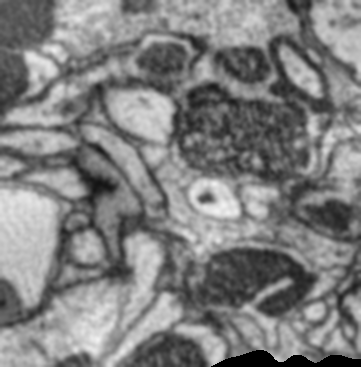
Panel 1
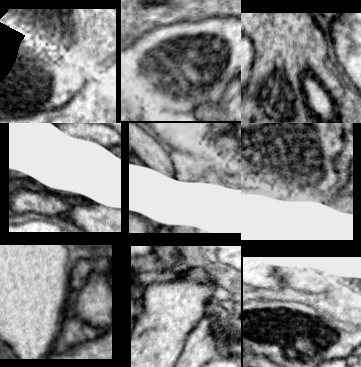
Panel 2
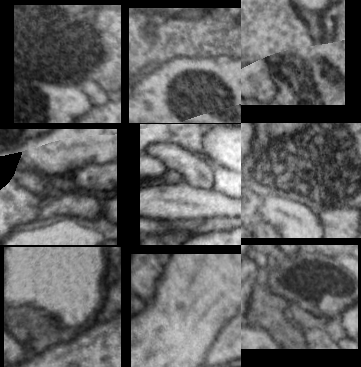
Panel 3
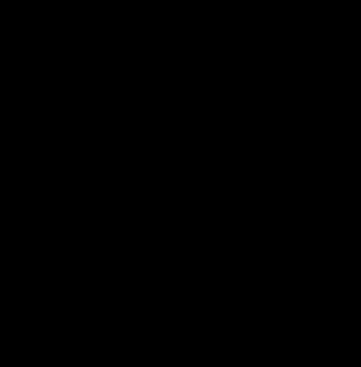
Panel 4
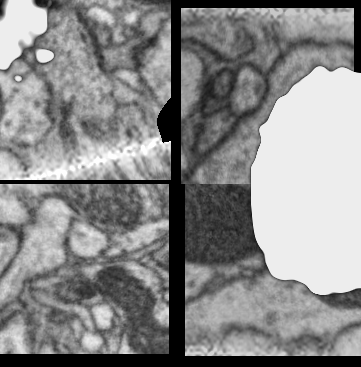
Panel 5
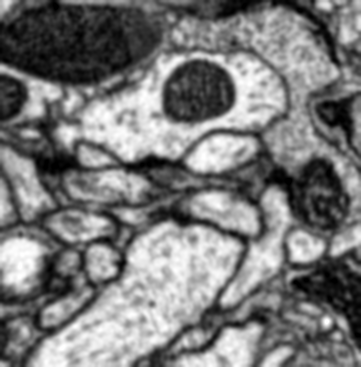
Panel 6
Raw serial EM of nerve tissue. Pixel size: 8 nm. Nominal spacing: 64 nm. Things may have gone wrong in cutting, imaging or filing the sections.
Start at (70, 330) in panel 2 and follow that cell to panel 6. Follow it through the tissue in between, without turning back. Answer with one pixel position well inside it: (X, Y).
(55, 314)

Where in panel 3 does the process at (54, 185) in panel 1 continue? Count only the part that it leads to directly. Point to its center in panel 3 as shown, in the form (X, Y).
(165, 201)

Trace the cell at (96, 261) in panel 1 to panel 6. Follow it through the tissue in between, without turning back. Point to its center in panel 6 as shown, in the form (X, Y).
(104, 261)

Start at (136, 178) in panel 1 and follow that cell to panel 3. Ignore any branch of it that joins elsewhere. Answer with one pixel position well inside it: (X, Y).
(196, 170)

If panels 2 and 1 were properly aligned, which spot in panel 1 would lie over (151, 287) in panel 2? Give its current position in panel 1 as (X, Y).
(123, 227)

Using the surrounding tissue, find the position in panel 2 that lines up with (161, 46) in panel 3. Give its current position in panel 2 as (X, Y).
(143, 11)

